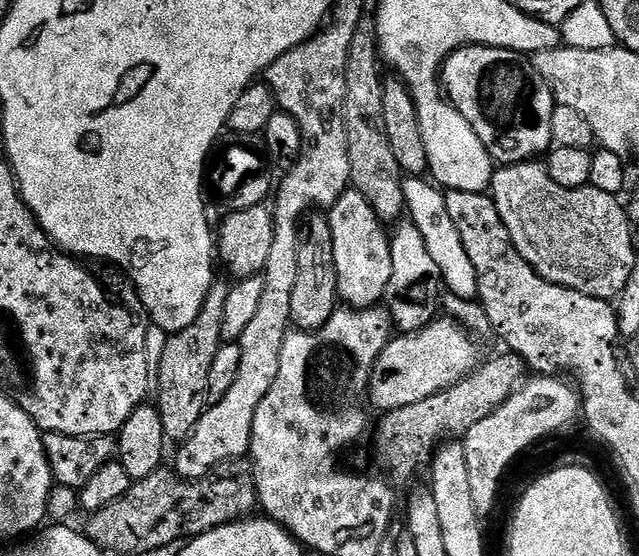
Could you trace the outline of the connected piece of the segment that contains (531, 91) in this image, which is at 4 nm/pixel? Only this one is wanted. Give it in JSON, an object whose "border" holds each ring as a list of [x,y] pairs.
{"border":[[[460,47],[444,63],[442,90],[458,113],[470,121],[470,129],[478,133],[482,145],[486,145],[497,164],[527,163],[540,157],[540,154],[543,156],[553,146],[554,109],[558,104],[550,85],[542,73],[538,73],[535,62],[520,52],[501,47]]]}

